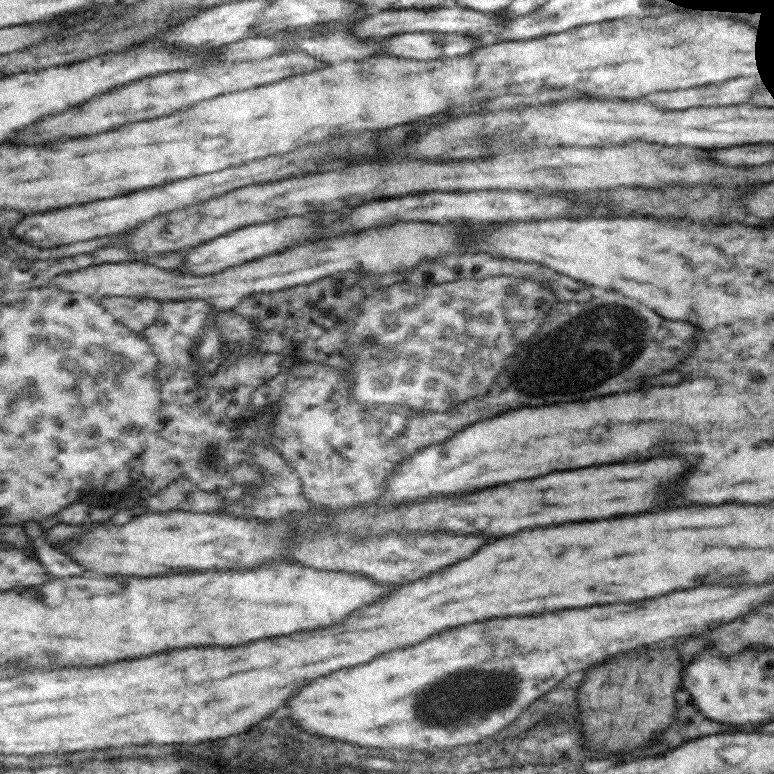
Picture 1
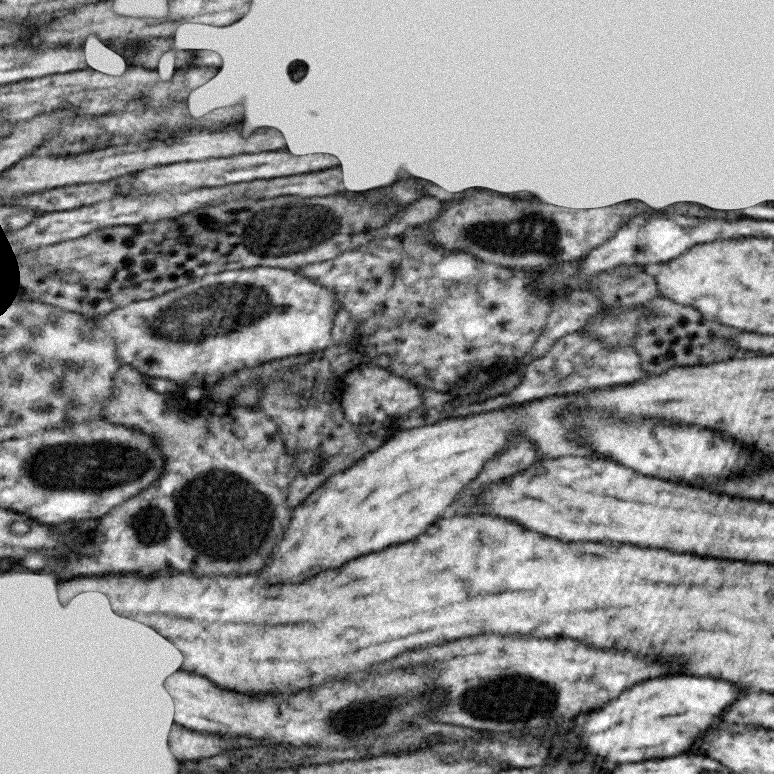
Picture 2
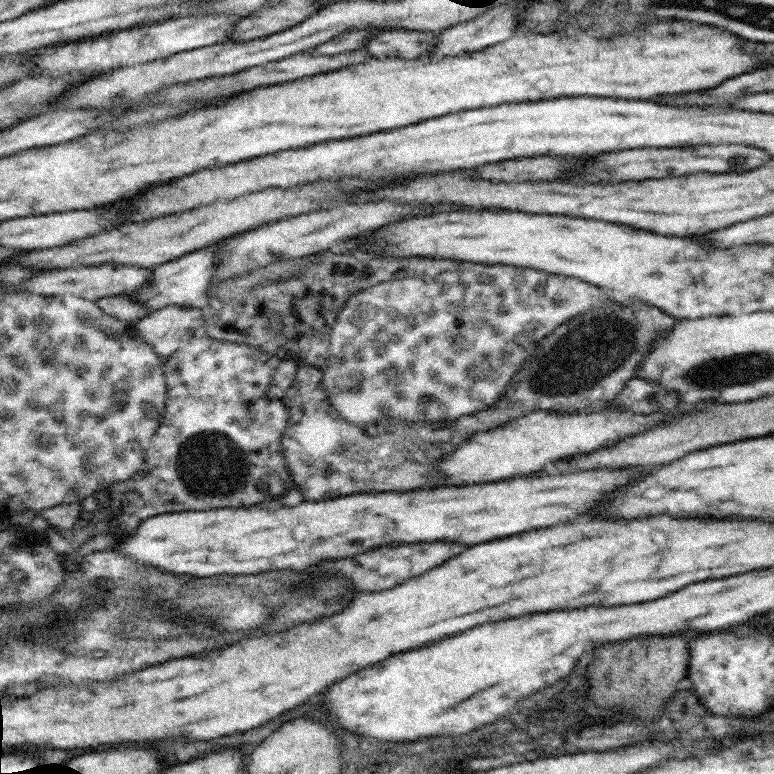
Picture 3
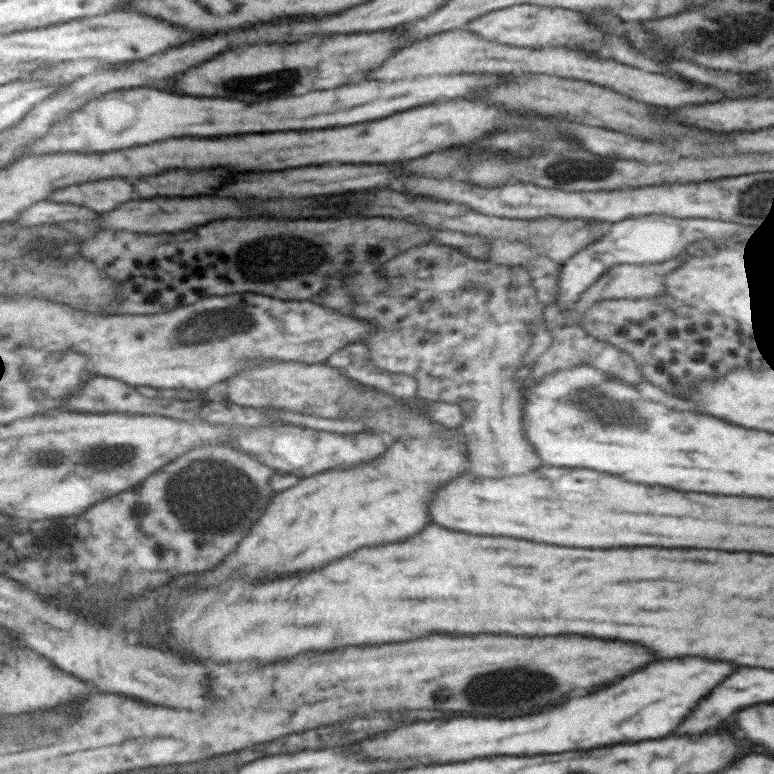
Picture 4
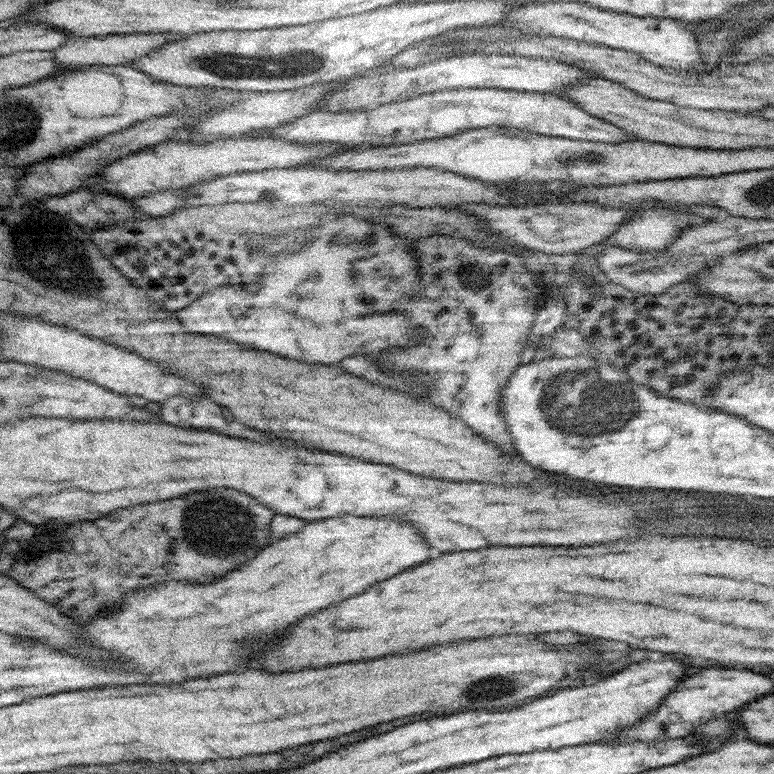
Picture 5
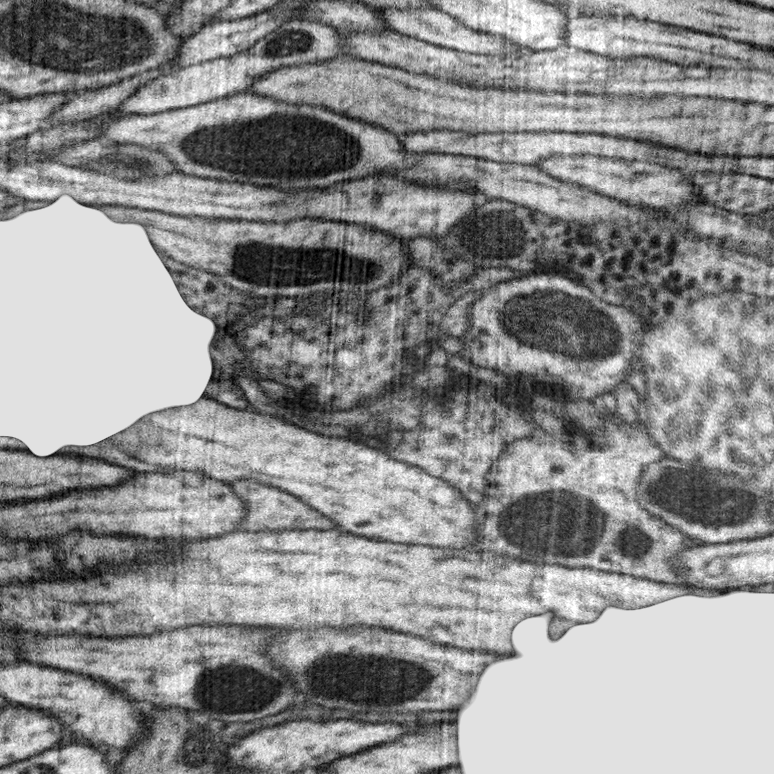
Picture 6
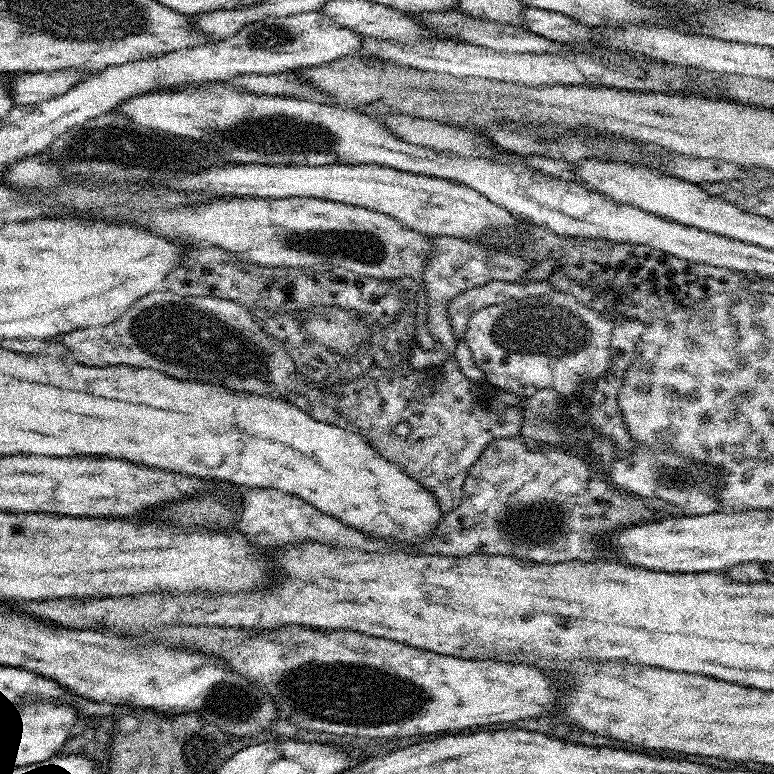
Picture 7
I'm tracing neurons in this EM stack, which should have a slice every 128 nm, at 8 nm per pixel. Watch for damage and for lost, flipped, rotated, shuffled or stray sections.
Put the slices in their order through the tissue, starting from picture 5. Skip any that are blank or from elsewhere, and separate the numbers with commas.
5, 4, 2, 6, 7, 1, 3

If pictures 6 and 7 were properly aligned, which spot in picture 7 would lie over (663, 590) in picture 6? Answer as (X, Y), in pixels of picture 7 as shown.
(649, 576)

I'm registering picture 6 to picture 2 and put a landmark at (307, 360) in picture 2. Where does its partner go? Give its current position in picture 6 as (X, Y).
(472, 374)

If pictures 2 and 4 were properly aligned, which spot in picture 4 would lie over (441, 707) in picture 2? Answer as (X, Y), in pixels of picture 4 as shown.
(456, 694)

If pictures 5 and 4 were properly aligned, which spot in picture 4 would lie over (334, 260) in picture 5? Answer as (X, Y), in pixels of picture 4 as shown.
(338, 276)

